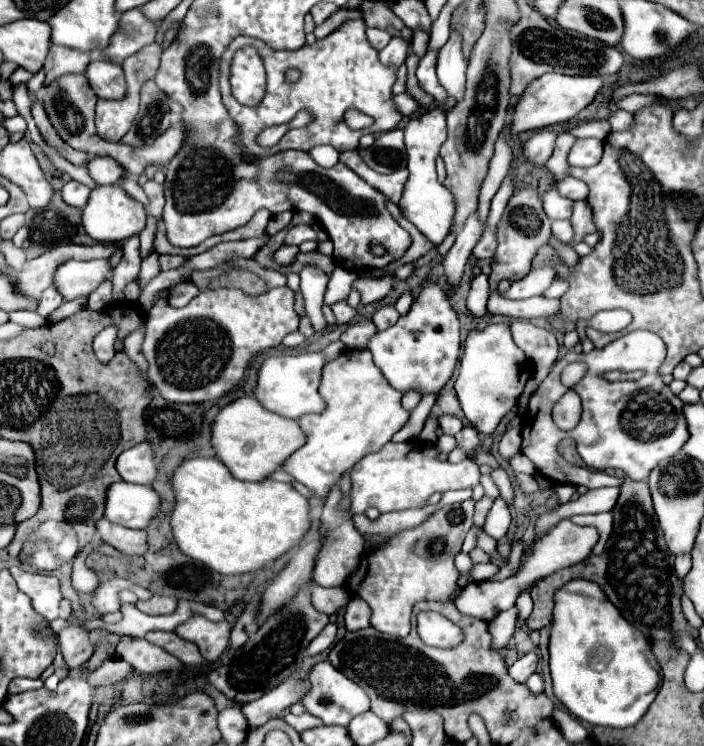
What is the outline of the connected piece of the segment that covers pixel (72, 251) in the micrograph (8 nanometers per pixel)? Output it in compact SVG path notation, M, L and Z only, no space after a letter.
M59 244L49 252L41 254L39 258L27 260L21 272L13 274L13 284L17 284L17 292L21 296L33 296L39 300L39 292L51 286L53 272L59 264L67 260L93 260L93 258L111 258L121 244L95 244L95 246L81 246L81 244Z

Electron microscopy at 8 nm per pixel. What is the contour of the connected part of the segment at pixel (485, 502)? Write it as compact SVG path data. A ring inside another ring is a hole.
M483 496L483 498L475 504L475 526L483 526L485 516L487 516L487 512L489 512L491 504L493 504L493 500L487 498L487 496Z

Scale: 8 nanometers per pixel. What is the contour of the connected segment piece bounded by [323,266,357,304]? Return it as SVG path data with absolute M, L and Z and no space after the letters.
M341 266L335 268L333 272L333 284L327 286L327 292L325 292L325 304L335 304L343 298L349 296L349 290L351 290L351 284L357 280L357 274L351 272L351 270L345 270Z

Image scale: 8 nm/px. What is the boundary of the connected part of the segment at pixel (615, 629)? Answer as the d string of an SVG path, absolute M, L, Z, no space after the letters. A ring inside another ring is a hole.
M571 580L565 588L557 590L553 598L553 624L549 634L549 654L553 660L551 678L553 692L563 702L563 706L579 720L609 728L629 728L639 722L647 712L649 704L655 700L655 690L661 684L661 670L651 660L651 646L641 630L629 624L617 608L601 592L601 586L591 580Z

